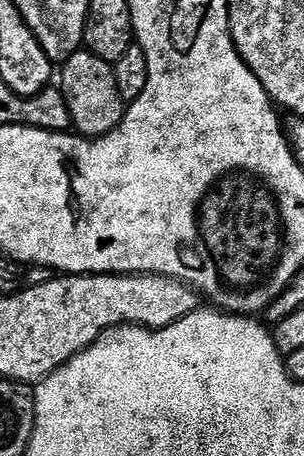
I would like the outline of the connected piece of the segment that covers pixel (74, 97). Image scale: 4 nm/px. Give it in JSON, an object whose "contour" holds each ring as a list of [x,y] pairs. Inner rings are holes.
{"contour":[[[80,49],[66,60],[65,65],[70,70],[69,89],[66,88],[65,93],[76,132],[90,139],[112,133],[124,121],[127,112],[127,102],[119,89],[114,64],[99,59],[87,49]]]}

